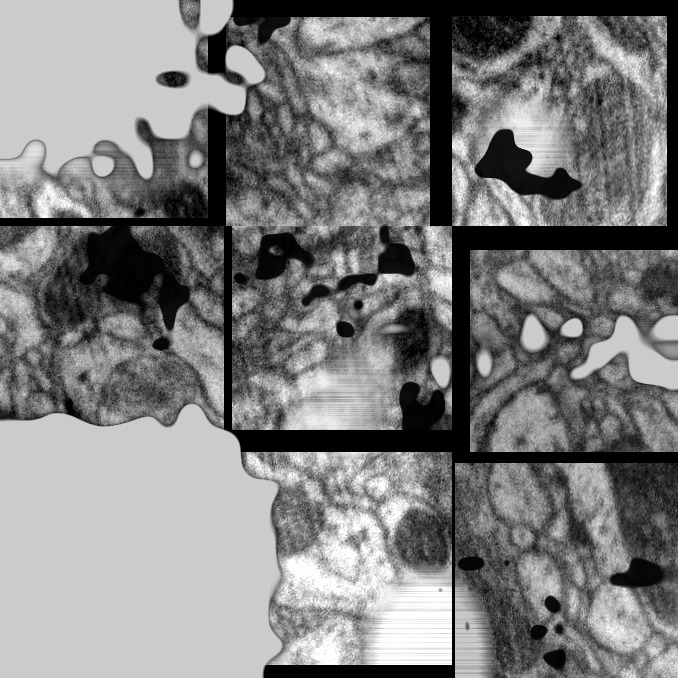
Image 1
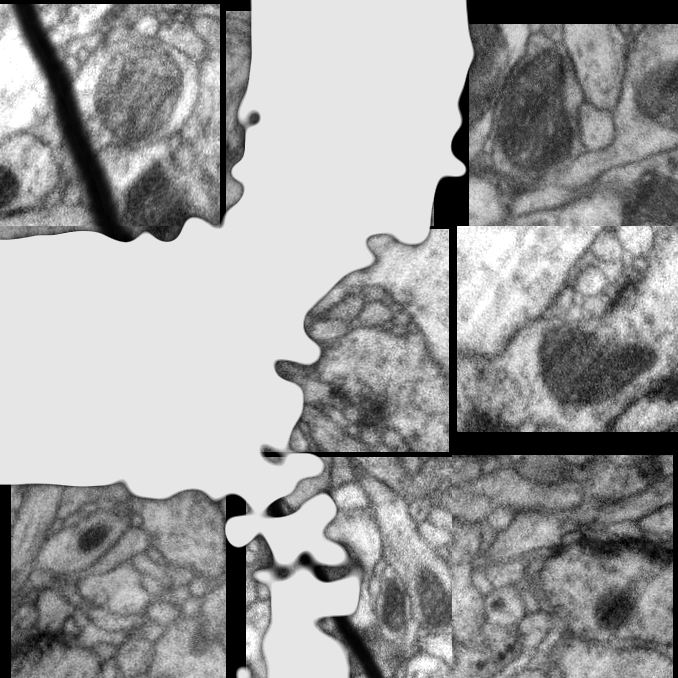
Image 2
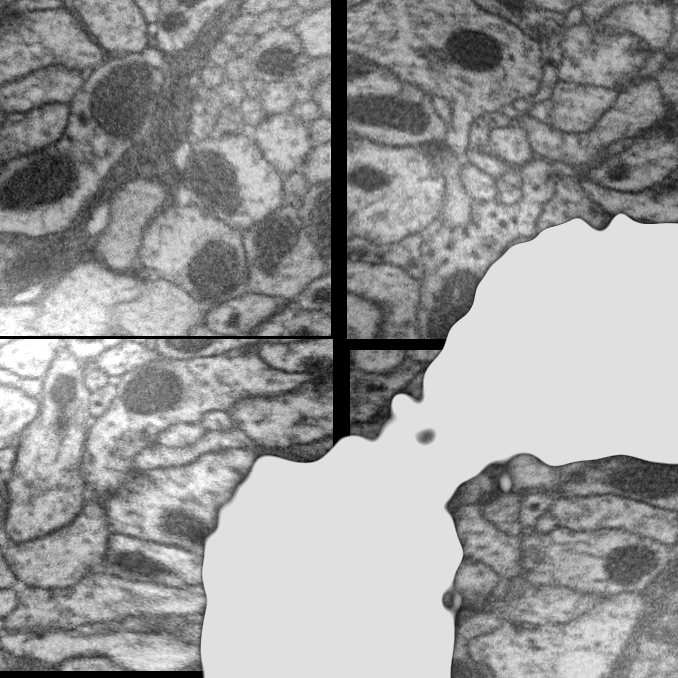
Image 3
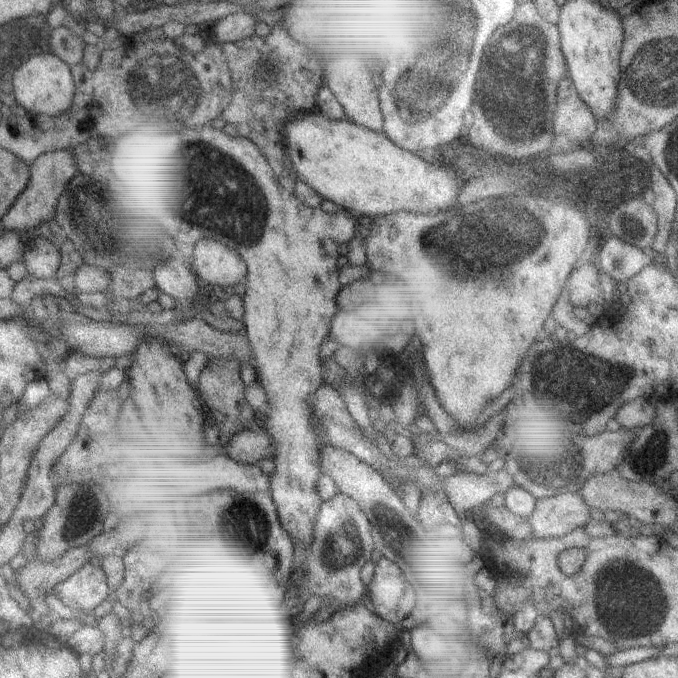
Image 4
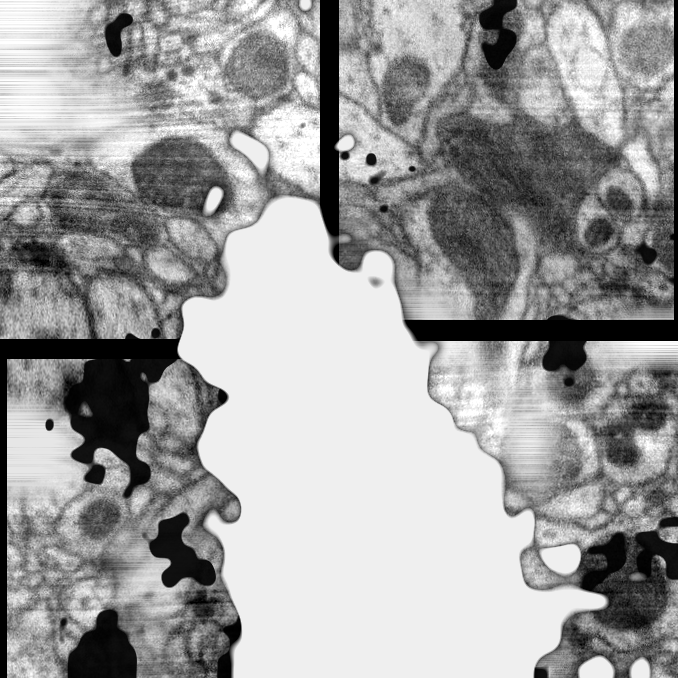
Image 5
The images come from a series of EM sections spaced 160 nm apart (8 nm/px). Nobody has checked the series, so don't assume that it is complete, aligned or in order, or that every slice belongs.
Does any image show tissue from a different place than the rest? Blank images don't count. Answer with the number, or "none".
3

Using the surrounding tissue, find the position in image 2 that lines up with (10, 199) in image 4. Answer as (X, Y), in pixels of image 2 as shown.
(32, 193)

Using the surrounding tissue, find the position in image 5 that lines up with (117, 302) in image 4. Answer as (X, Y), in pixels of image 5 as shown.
(96, 262)

